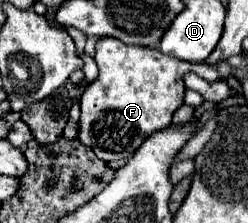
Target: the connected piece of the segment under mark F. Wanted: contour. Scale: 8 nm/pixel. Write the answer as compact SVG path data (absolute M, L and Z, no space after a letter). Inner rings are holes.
M102 37L94 55L100 77L80 99L80 141L106 163L128 159L152 133L172 125L174 111L184 103L184 75L195 72L207 81L222 79L205 63L188 63L164 55L160 49L126 45L120 39Z

